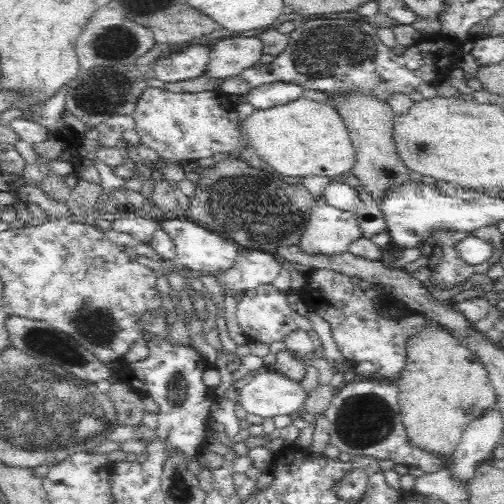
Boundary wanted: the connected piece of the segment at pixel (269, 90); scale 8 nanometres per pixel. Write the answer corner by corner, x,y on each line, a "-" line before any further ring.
281,82
261,84
246,94
247,102
254,110
268,110
301,97
302,88
297,84

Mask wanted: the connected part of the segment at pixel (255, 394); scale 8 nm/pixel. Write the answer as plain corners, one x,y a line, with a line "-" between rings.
271,370
260,371
237,393
236,404
242,410
266,420
281,414
290,415
302,407
306,400
306,392
300,384

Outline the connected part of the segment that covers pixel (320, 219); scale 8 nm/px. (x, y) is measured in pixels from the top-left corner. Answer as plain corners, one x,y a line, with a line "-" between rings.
328,203
324,206
315,204
311,209
311,216
302,232
301,238
296,246
302,254
308,257
324,257
326,259
338,259
346,252
354,240
362,237
362,232
357,225
358,221
354,213
340,211
332,208

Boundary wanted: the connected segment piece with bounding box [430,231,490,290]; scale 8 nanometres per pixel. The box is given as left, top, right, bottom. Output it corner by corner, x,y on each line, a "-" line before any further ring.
441,231
432,236
441,240
443,255
436,262
436,266
430,270
432,284
443,290
456,288
468,280
472,274
486,274
490,269
489,264
482,266
470,266
460,258
455,246
468,237
468,232

